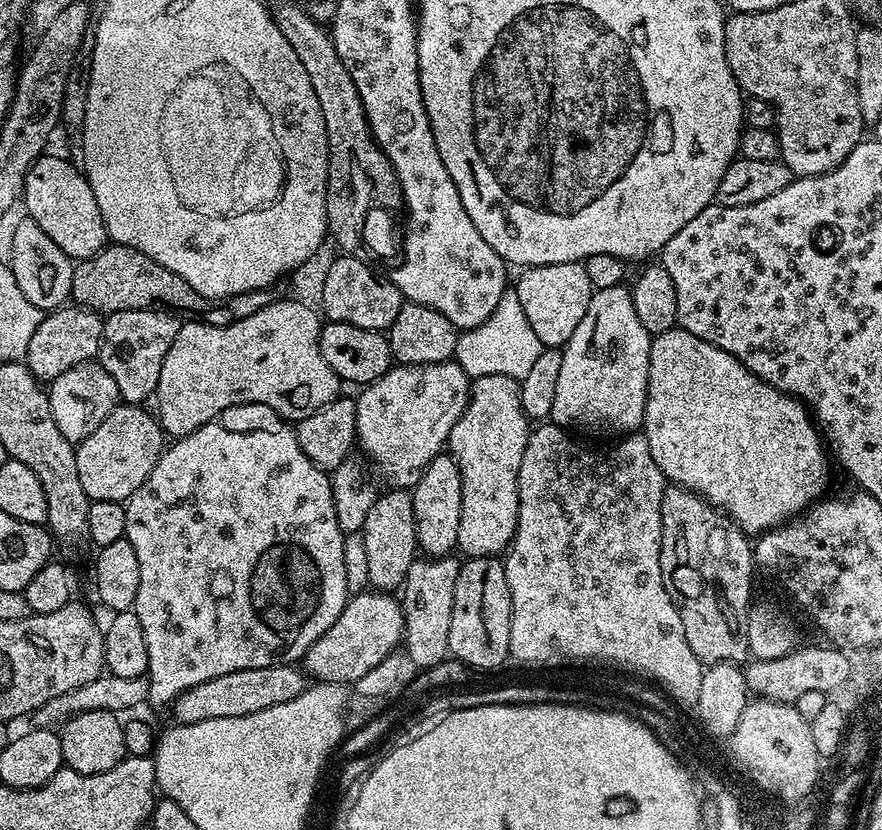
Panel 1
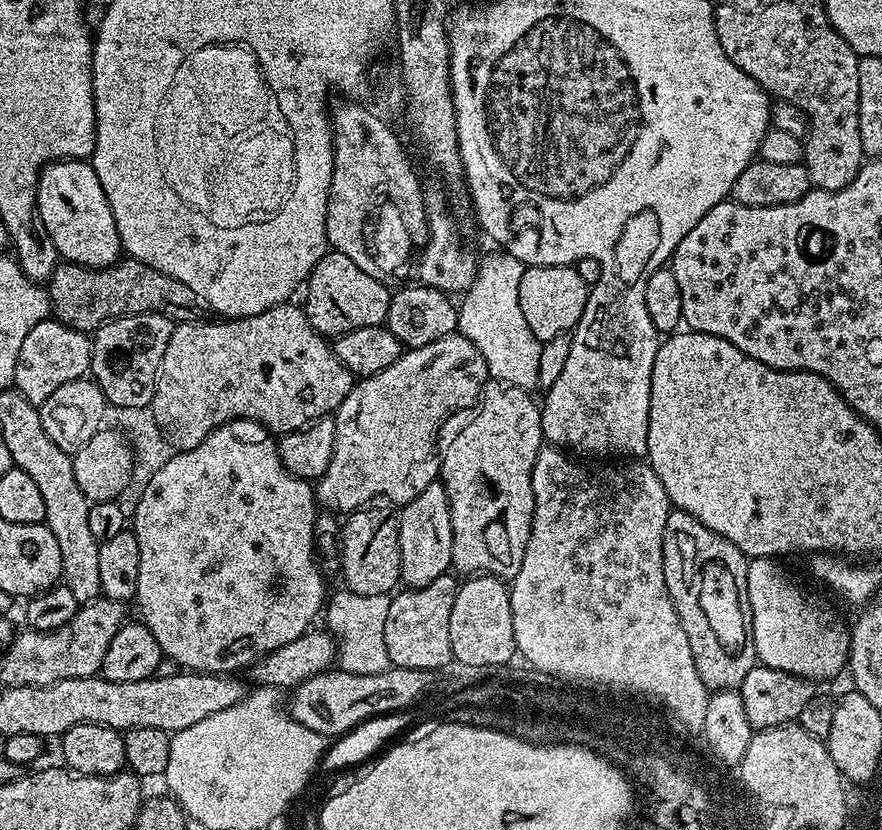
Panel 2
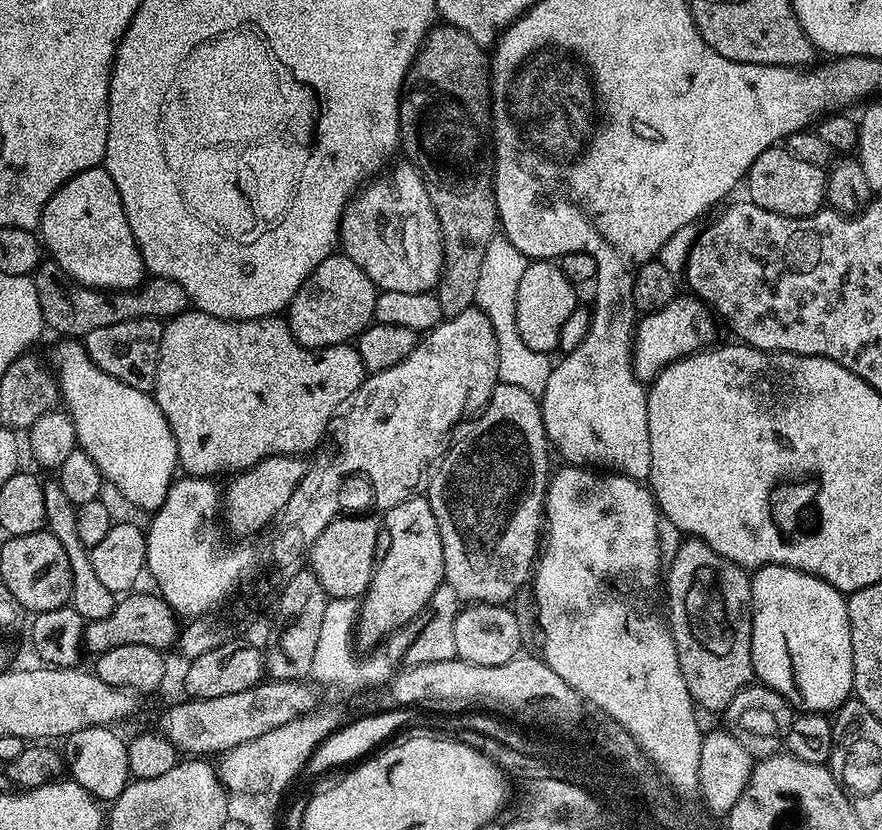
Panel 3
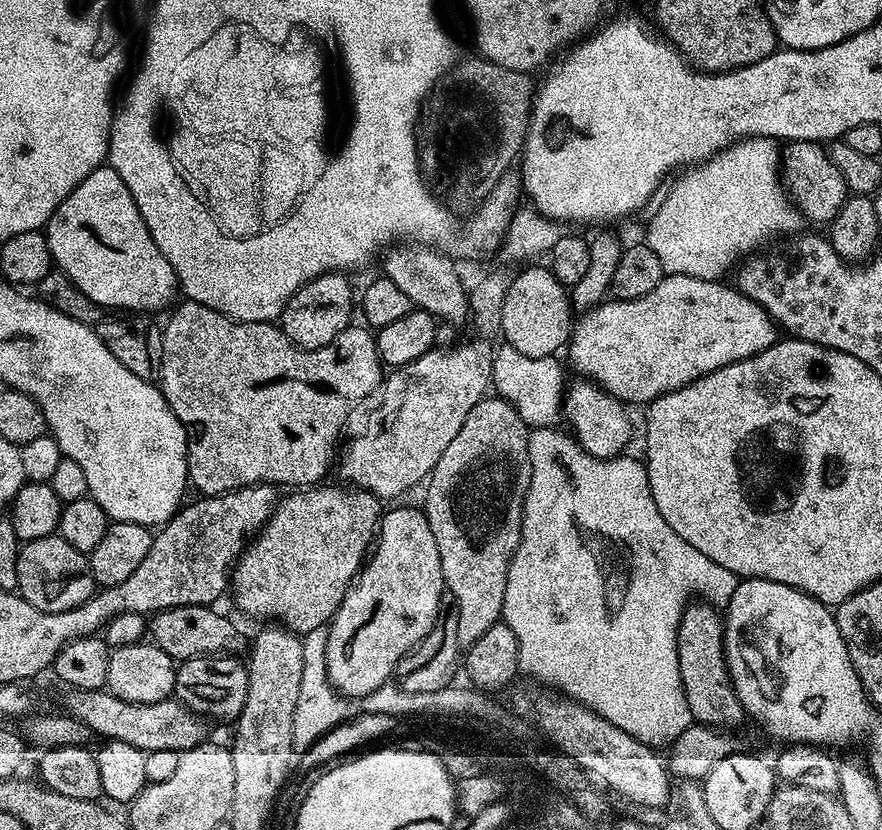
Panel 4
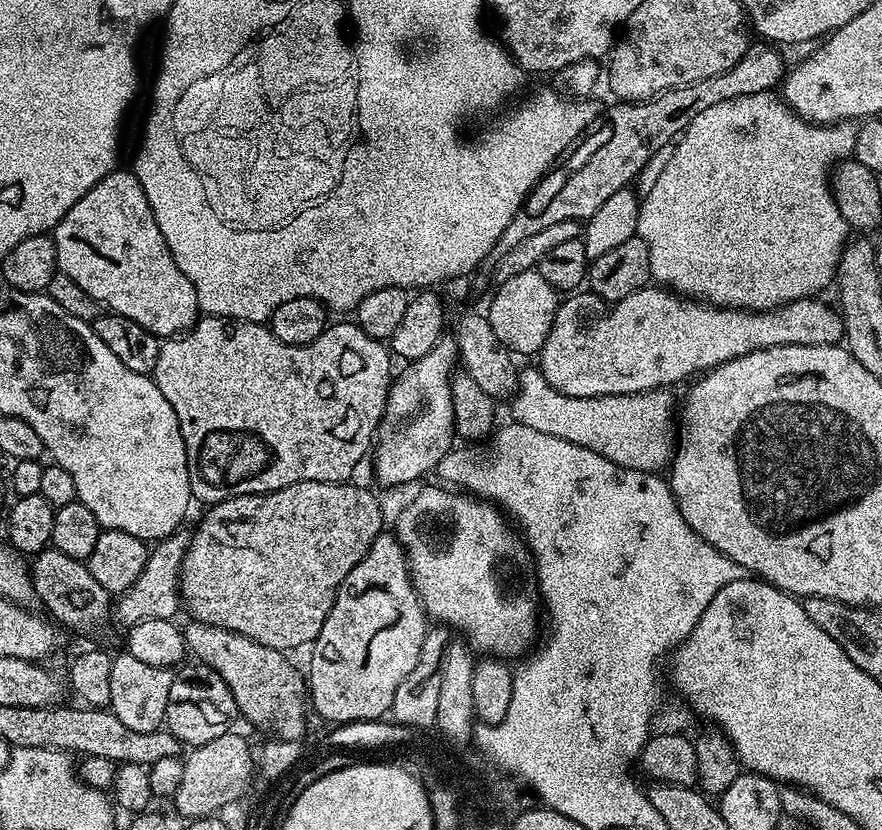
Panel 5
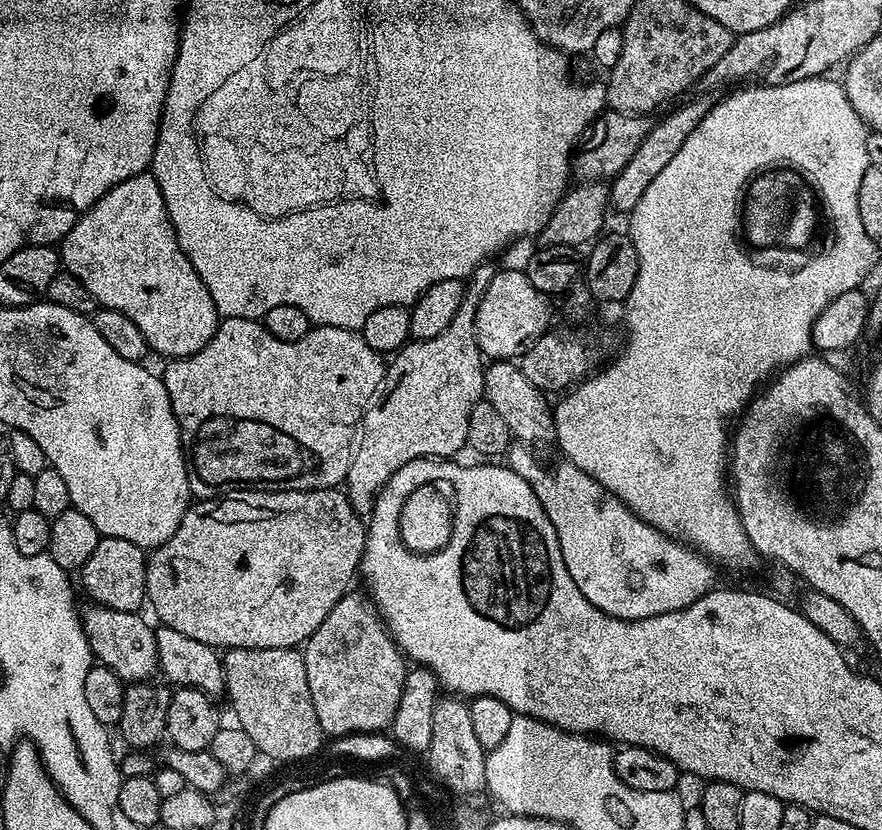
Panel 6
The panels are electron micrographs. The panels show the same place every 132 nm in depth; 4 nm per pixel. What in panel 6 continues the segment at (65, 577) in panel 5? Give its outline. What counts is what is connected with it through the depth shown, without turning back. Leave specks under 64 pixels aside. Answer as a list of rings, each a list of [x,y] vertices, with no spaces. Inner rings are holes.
[[[89,603],[82,612],[84,633],[93,657],[125,682],[148,682],[158,672],[156,628],[143,620],[140,612],[123,612],[101,604]]]

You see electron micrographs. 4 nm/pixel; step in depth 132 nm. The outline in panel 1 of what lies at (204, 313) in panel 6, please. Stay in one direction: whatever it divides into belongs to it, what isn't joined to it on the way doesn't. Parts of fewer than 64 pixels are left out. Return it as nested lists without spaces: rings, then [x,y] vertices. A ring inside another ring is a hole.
[[[45,154],[35,160],[24,179],[22,208],[73,262],[89,260],[109,243],[108,231],[102,222],[102,210],[98,210],[98,198],[90,190],[90,182],[79,167],[60,156]]]

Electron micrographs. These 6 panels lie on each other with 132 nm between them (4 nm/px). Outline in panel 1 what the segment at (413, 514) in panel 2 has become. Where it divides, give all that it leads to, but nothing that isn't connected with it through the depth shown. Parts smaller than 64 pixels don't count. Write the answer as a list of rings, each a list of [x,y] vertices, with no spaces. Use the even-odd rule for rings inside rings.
[[[441,454],[429,462],[411,493],[419,551],[428,558],[449,555],[458,545],[458,522],[462,518],[462,478],[451,455]]]

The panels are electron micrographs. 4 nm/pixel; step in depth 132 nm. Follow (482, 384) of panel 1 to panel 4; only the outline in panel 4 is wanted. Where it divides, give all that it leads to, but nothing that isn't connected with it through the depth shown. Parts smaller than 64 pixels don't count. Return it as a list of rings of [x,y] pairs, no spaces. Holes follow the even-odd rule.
[[[501,398],[493,399],[479,400],[470,410],[470,414],[466,414],[466,422],[462,422],[462,430],[458,430],[458,434],[454,434],[454,442],[450,442],[450,446],[446,446],[442,458],[438,458],[438,462],[434,466],[432,475],[427,477],[428,493],[424,496],[424,504],[422,503],[424,517],[430,522],[430,531],[434,533],[434,542],[438,546],[438,558],[442,558],[444,587],[450,593],[450,596],[456,599],[456,616],[454,616],[454,623],[458,626],[456,637],[461,649],[464,650],[467,650],[474,642],[478,642],[478,638],[482,638],[482,634],[486,634],[486,630],[490,630],[490,626],[501,623],[502,602],[506,594],[506,574],[512,561],[512,554],[518,550],[520,545],[520,531],[524,517],[524,495],[528,492],[530,474],[532,473],[530,470],[530,454],[528,453],[529,429],[520,420],[520,416],[512,404]]]

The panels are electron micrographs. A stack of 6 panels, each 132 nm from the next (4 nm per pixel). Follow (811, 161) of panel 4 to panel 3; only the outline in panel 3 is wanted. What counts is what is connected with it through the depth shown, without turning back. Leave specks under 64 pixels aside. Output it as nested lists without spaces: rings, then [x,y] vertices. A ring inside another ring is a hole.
[[[773,146],[762,150],[750,166],[746,177],[747,199],[762,210],[782,214],[790,218],[802,218],[821,211],[826,204],[826,172],[819,164],[802,162],[784,146]]]

